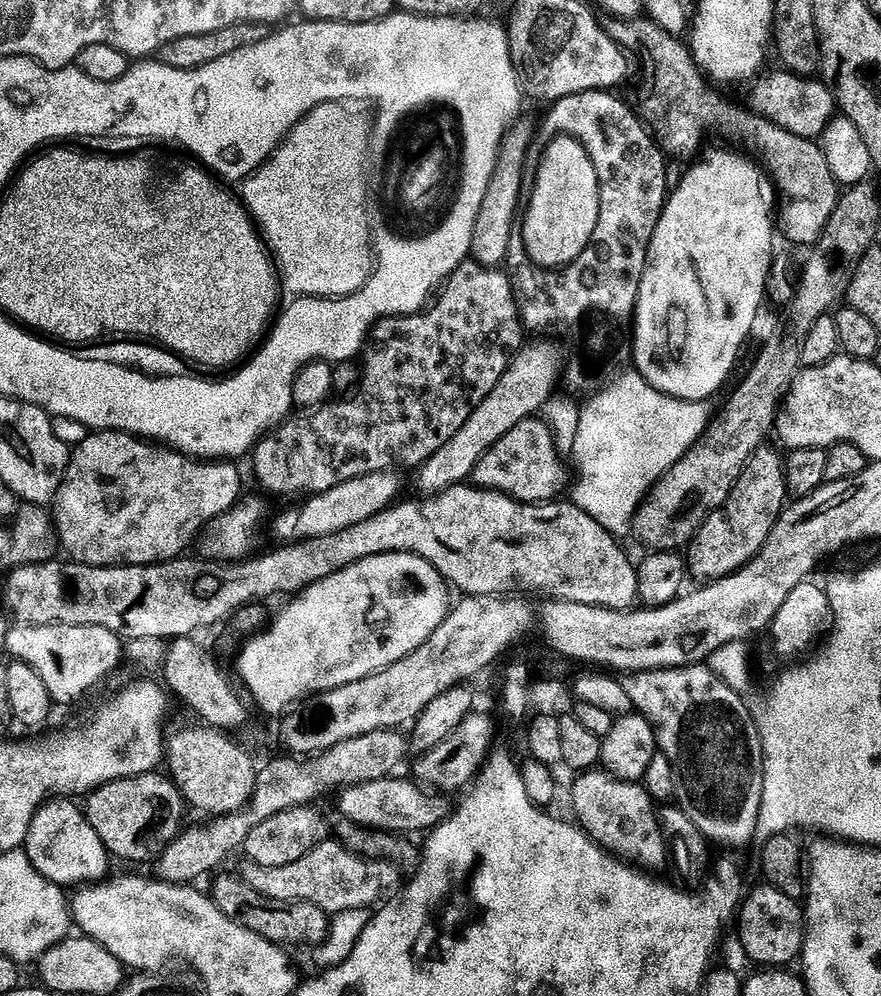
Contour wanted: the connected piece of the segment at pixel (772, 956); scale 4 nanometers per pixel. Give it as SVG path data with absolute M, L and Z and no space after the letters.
M761 883L761 888L756 888L752 893L743 897L738 909L738 920L740 916L740 944L744 952L753 960L756 966L767 966L772 970L780 970L791 960L799 961L804 950L804 933L806 931L806 912L794 898L786 898L782 890L772 887L771 884Z

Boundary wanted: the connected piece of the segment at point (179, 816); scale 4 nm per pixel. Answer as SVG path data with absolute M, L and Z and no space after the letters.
M156 770L140 776L127 776L111 780L100 788L87 793L86 815L94 834L102 838L109 857L129 860L132 864L144 864L159 860L175 836L185 827L184 796L167 775L159 776Z

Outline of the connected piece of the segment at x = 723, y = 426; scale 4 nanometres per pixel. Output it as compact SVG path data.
M789 347L789 352L768 352L760 356L756 364L764 368L764 376L768 380L744 380L733 392L720 420L711 423L710 429L703 438L695 445L695 448L684 456L676 465L653 487L652 491L644 498L643 504L636 510L636 518L632 521L631 531L644 544L649 544L649 549L658 552L673 552L683 549L692 543L698 529L704 524L704 520L716 512L730 498L738 478L744 473L744 468L750 462L752 455L765 443L769 435L773 435L776 427L776 418L784 406L785 400L793 395L795 386L802 376L799 347Z

